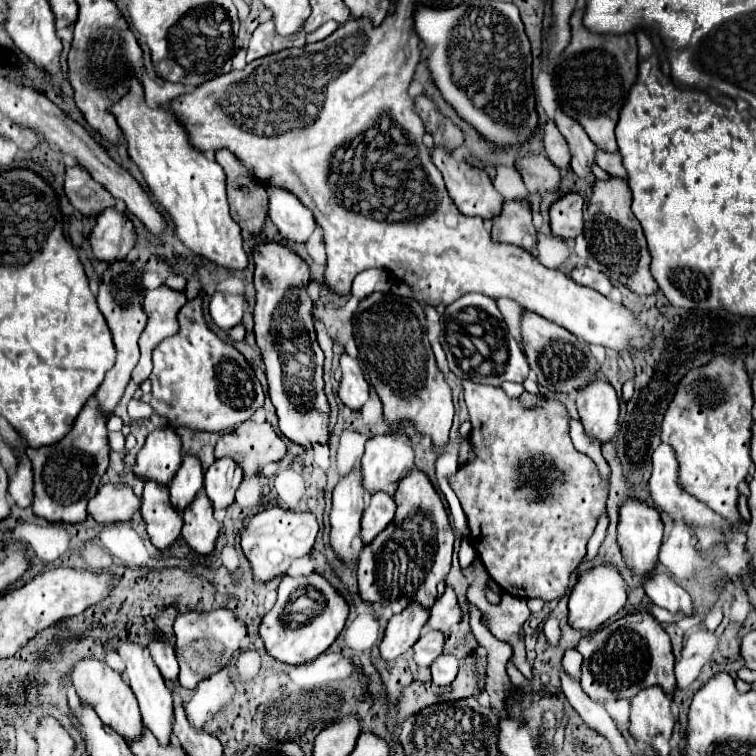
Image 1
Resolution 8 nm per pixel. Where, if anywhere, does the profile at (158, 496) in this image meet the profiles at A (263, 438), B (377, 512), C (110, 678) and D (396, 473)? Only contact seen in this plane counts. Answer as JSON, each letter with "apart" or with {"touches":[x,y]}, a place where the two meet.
{"A":"apart","B":"apart","C":"apart","D":"apart"}

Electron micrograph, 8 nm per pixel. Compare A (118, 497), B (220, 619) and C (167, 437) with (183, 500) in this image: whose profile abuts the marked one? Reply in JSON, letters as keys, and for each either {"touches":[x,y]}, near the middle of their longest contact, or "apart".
{"A":"apart","B":"apart","C":{"touches":[177,470]}}

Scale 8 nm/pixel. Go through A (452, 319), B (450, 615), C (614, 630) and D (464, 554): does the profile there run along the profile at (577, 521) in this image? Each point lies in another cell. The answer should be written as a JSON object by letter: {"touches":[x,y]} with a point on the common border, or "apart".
{"A":{"touches":[480,383]},"B":"apart","C":"apart","D":{"touches":[472,547]}}

